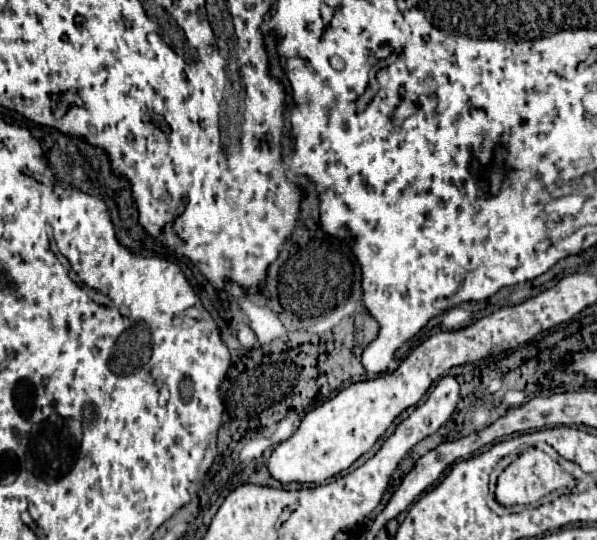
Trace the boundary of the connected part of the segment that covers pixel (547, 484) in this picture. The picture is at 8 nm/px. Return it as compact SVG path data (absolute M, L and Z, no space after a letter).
M528 448L518 456L518 460L510 462L510 466L500 474L498 486L496 486L496 500L502 506L514 506L514 504L532 504L540 500L544 494L554 492L556 488L574 488L576 480L570 478L558 462L548 458L544 452L536 448Z

